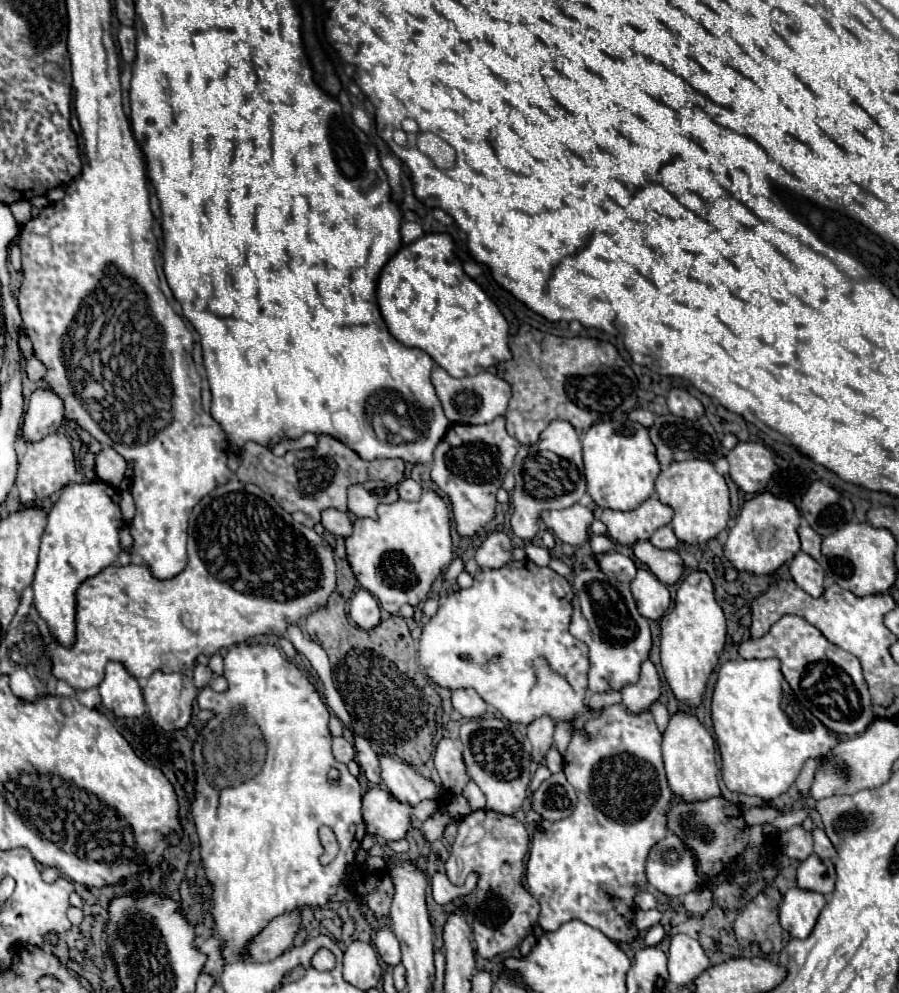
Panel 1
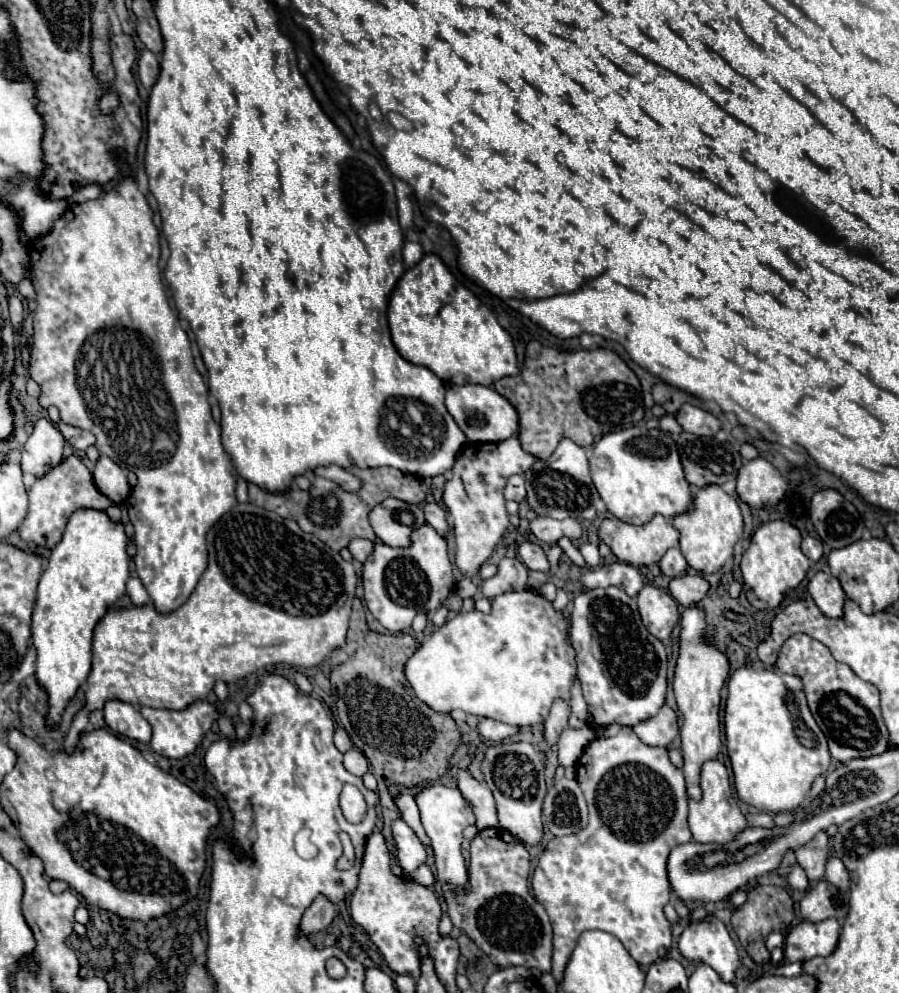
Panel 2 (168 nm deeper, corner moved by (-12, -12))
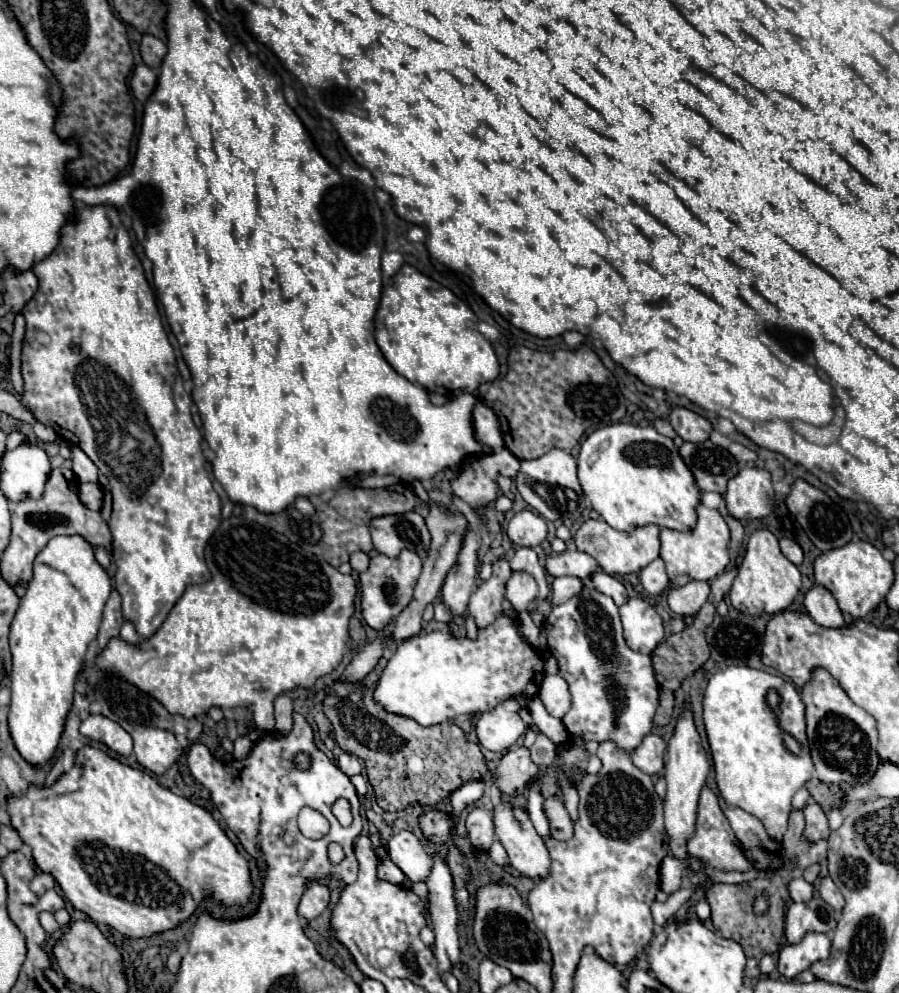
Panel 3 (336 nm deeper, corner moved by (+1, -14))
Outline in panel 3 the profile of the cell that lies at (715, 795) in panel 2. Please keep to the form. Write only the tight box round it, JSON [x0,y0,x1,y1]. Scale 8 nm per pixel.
[688,787,752,871]

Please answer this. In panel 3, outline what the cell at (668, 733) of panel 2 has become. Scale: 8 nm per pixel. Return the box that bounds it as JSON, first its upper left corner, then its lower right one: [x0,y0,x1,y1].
[632,733,666,777]

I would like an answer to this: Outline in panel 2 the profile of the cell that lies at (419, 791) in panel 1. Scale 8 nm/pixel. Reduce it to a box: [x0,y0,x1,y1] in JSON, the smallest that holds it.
[415,783,475,889]

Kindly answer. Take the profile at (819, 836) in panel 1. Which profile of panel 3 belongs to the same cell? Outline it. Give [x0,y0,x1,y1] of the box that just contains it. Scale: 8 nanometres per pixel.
[820,877,844,913]

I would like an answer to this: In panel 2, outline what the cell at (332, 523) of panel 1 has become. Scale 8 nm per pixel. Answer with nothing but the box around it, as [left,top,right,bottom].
[349,537,373,561]

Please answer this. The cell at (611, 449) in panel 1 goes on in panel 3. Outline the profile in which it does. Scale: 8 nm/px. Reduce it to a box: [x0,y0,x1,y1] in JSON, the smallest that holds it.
[578,423,702,531]

